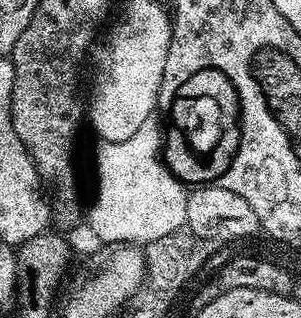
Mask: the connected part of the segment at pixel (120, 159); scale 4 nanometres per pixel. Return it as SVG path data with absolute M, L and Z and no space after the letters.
M153 115L130 135L130 139L105 141L96 149L96 198L88 209L88 225L97 237L97 242L122 243L145 246L154 239L162 239L171 233L178 233L186 219L186 199L189 190L183 181L175 177L162 160L162 121Z

